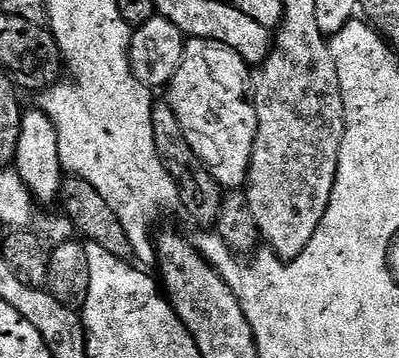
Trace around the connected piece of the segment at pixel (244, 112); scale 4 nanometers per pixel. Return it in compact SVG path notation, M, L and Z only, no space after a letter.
M189 38L184 45L182 61L166 91L166 102L178 117L183 135L211 175L226 189L238 189L247 182L248 166L252 164L252 147L256 144L256 126L260 124L257 108L249 100L249 104L244 100L243 83L247 79L249 82L250 65L233 47L213 39Z

